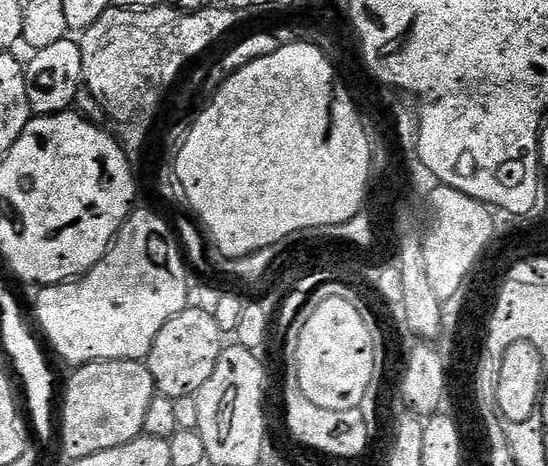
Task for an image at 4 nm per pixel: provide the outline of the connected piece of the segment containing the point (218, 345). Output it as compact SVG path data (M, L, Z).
M209 308L182 309L164 327L152 343L152 351L145 359L145 366L154 380L154 388L164 397L192 397L208 383L212 371L224 348L224 334Z

